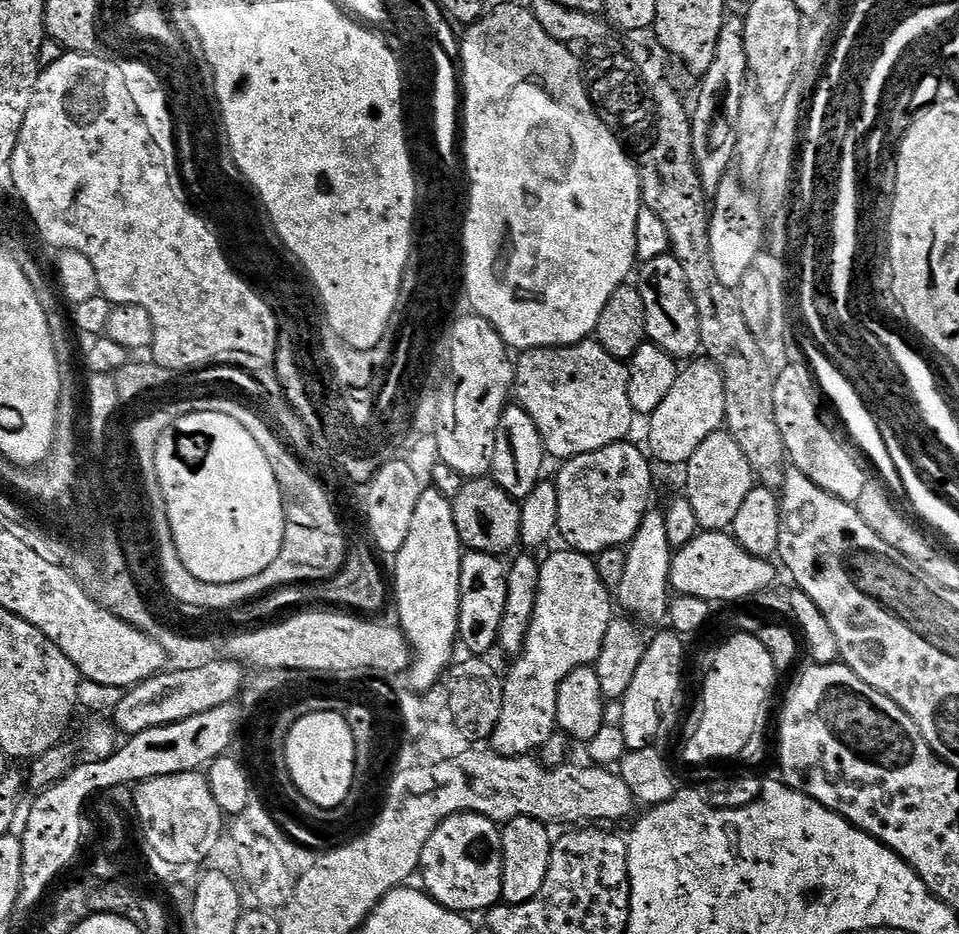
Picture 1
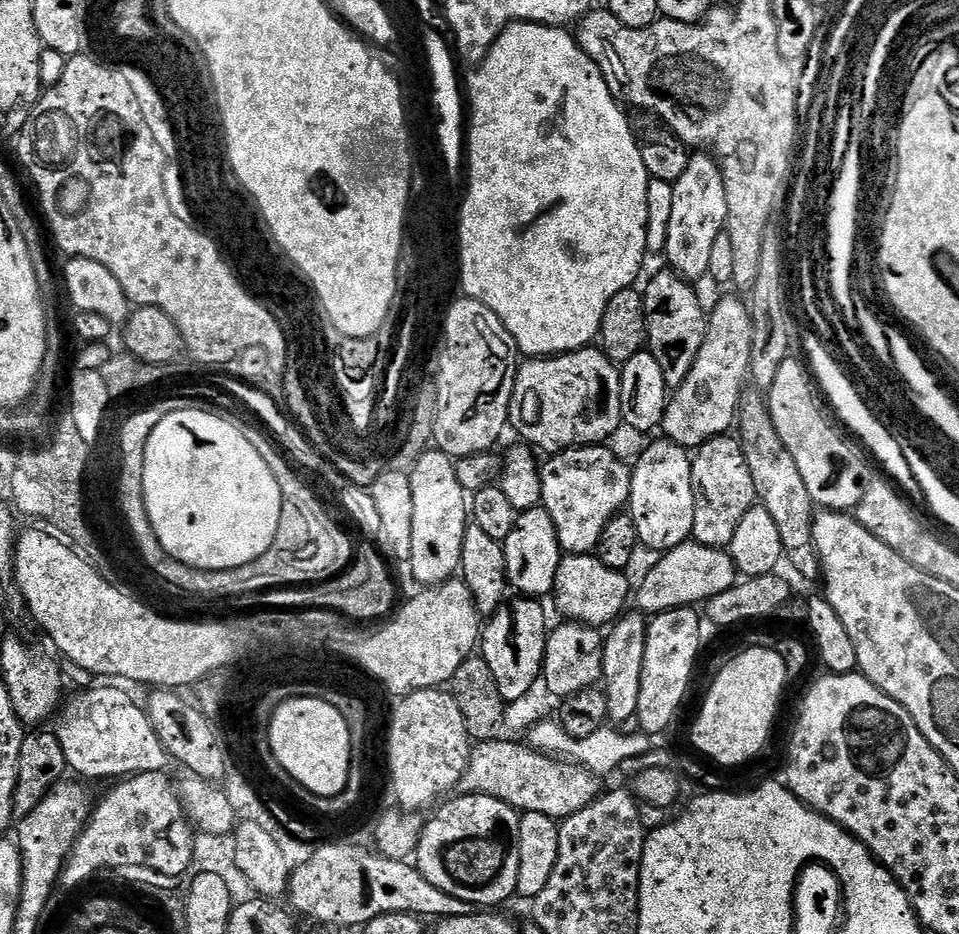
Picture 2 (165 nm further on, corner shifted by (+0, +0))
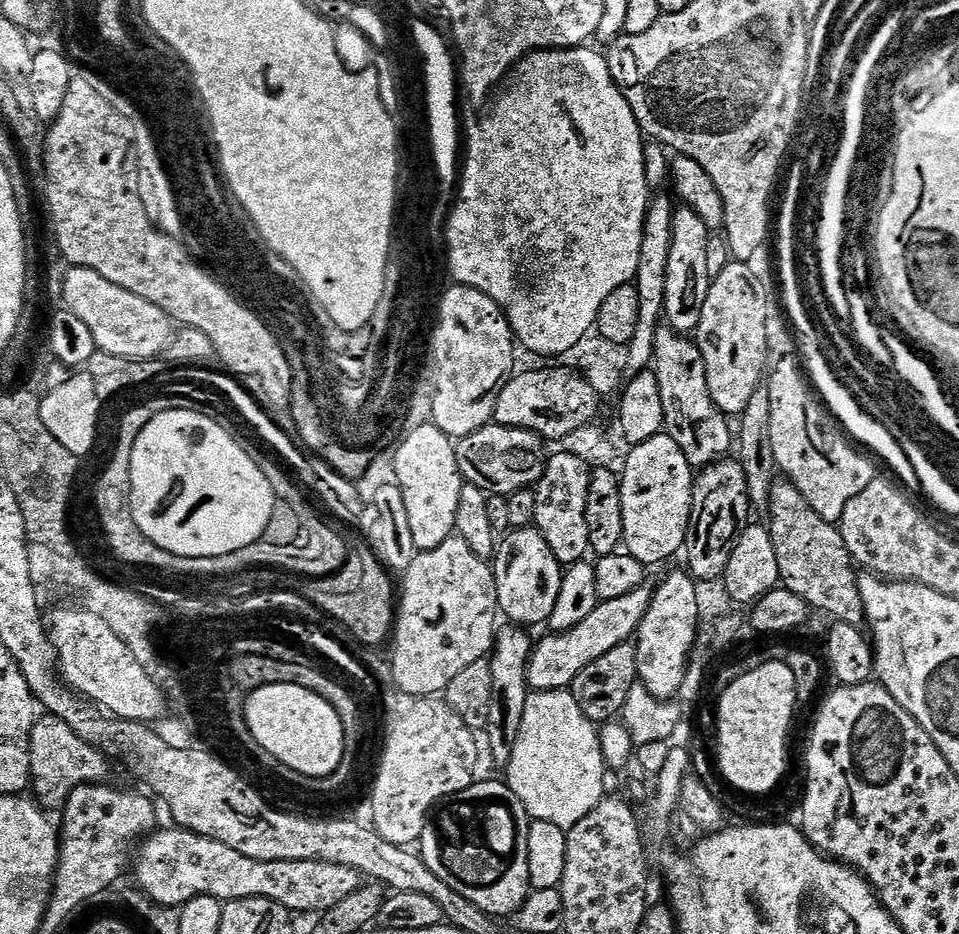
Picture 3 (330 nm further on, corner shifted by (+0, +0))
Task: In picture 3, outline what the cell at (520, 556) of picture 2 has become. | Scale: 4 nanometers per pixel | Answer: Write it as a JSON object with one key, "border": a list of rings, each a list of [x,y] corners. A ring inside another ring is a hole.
{"border":[[[534,526],[518,528],[509,531],[497,545],[496,555],[492,559],[493,572],[495,574],[497,609],[509,619],[509,623],[516,626],[530,628],[532,624],[547,623],[550,614],[554,610],[554,603],[561,590],[561,578],[563,565],[560,565],[550,550],[549,543],[542,538],[542,534]]]}

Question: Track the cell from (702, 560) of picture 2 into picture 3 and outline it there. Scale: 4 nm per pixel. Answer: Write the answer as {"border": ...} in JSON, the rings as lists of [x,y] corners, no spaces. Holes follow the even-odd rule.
{"border":[[[641,586],[630,590],[630,594],[622,594],[622,598],[601,600],[596,609],[565,632],[552,632],[541,640],[535,641],[532,657],[528,660],[528,687],[537,692],[556,694],[559,688],[571,689],[574,678],[586,669],[590,663],[601,658],[602,654],[619,644],[627,644],[640,629],[642,618],[652,601],[653,589]]]}

